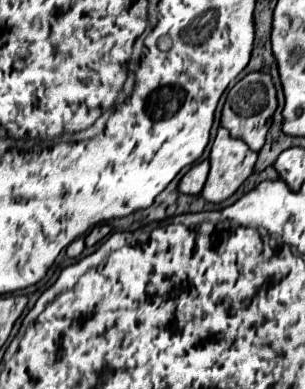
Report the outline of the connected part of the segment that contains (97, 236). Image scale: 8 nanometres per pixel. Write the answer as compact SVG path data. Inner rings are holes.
M107 224L95 226L95 228L89 232L89 236L85 238L85 246L95 246L95 244L101 242L105 236L109 236L109 232L111 232L111 228L109 228Z

